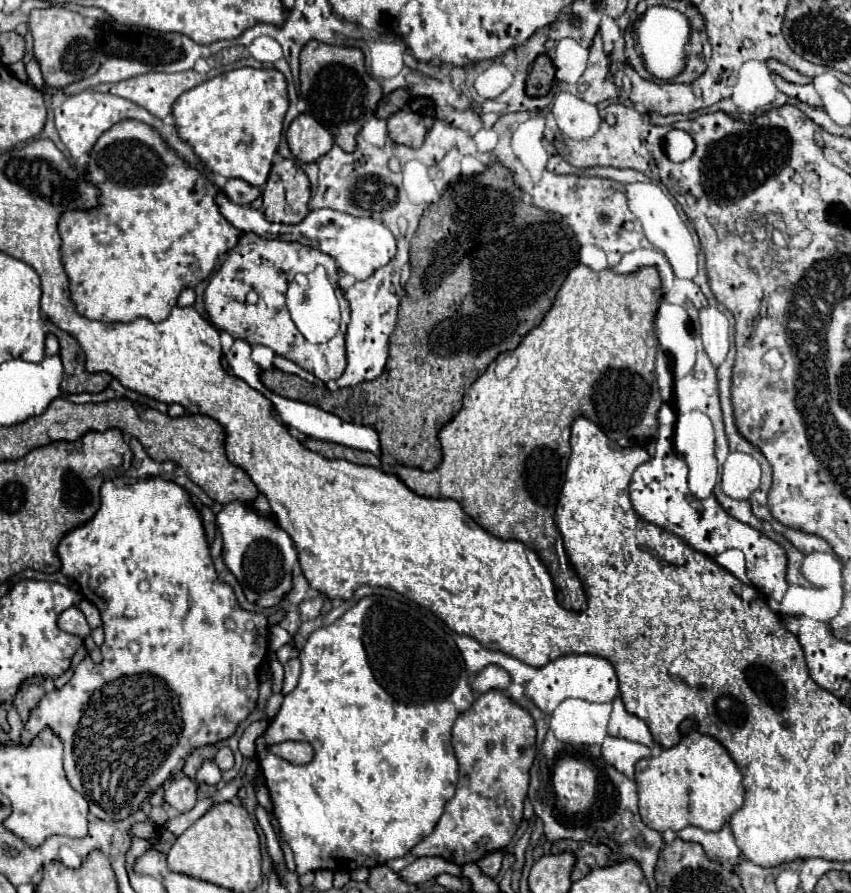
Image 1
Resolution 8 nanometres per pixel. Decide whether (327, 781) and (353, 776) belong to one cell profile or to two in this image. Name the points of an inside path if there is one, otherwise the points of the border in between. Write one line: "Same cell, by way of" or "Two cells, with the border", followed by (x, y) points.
Same cell, by way of (341, 779)

